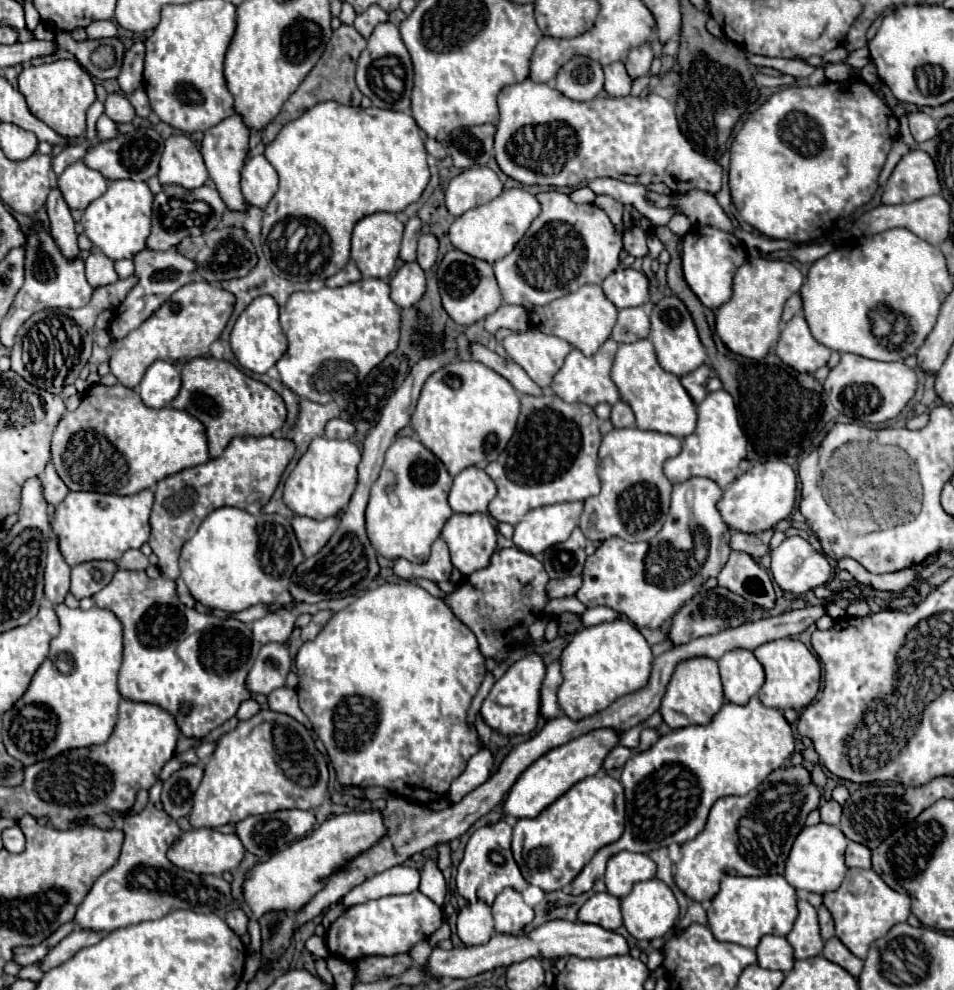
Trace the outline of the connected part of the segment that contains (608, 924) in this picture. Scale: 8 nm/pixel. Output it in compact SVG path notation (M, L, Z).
M608 892L590 896L578 912L580 922L598 924L606 930L618 930L622 926L622 912L620 900Z

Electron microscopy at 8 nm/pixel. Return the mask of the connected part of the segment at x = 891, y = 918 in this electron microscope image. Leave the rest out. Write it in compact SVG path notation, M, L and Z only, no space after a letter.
M850 868L842 886L836 892L824 894L824 904L834 916L836 936L842 944L858 958L866 958L868 946L888 934L888 930L900 922L906 922L910 916L910 898L906 892L892 890L874 870Z

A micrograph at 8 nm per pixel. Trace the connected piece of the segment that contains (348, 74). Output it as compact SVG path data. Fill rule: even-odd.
M342 24L338 30L334 30L328 46L326 46L326 52L322 54L322 58L318 60L318 64L310 70L310 74L302 80L302 84L298 86L298 90L286 100L286 104L282 106L280 114L266 126L266 140L274 140L276 134L280 132L280 128L296 118L300 118L308 108L316 106L318 102L326 102L326 100L334 100L334 102L340 102L344 106L360 106L360 100L362 100L362 94L354 82L354 70L356 70L356 60L360 56L360 52L366 48L366 40L356 34L356 28L354 26L346 26Z

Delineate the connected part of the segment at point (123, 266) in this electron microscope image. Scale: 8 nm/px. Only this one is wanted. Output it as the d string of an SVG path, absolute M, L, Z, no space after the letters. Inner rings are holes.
M120 260L120 262L114 262L114 270L116 270L118 278L124 280L134 274L134 264L132 264L132 260Z

